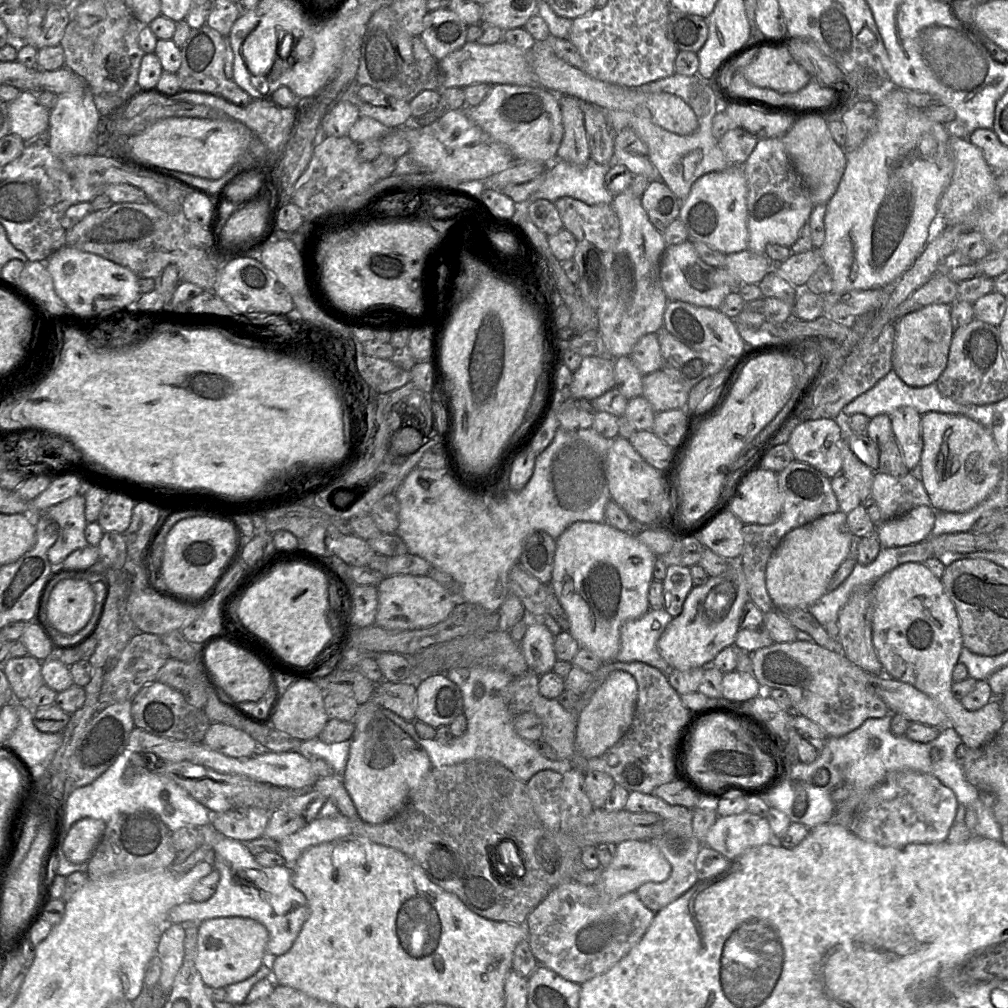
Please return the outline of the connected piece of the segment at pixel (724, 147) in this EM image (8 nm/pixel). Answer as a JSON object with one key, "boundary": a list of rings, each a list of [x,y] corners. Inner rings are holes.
{"boundary":[[[742,128],[725,132],[718,139],[718,146],[733,165],[743,165],[758,143],[758,139]]]}

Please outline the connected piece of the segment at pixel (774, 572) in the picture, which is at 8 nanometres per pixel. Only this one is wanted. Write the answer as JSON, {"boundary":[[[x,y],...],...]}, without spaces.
{"boundary":[[[838,510],[788,532],[773,551],[766,566],[766,588],[774,608],[808,609],[828,592],[828,583],[842,562],[852,553],[855,536],[849,529],[847,514]]]}

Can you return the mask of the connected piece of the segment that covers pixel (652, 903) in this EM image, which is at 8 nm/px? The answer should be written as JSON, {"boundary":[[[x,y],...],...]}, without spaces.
{"boundary":[[[631,791],[624,810],[633,813],[655,813],[664,820],[663,832],[654,839],[645,839],[652,841],[661,851],[663,856],[671,866],[669,877],[661,882],[646,882],[639,886],[635,892],[642,903],[653,912],[657,913],[668,904],[675,901],[693,885],[698,882],[696,872],[696,858],[702,846],[702,843],[696,838],[692,829],[692,809],[680,805],[672,805],[665,800],[657,797],[653,793],[642,793]]]}

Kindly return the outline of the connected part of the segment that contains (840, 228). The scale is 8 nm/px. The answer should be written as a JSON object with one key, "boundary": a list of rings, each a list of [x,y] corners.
{"boundary":[[[898,87],[886,90],[879,98],[877,108],[877,122],[873,132],[856,149],[846,152],[846,167],[837,191],[827,203],[825,216],[825,240],[820,248],[824,263],[832,272],[832,293],[842,296],[849,291],[882,288],[895,283],[907,270],[911,268],[917,257],[930,240],[930,227],[938,215],[938,202],[949,186],[953,171],[954,158],[949,146],[950,135],[945,124],[928,119],[920,108],[909,104],[905,91]]]}

